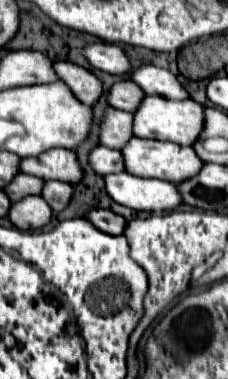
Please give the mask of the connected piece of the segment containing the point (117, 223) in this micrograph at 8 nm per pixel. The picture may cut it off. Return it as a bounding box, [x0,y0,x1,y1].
[86,209,128,235]

